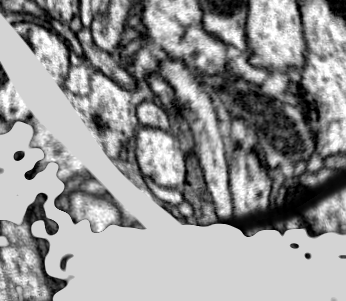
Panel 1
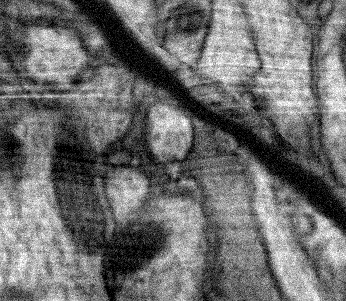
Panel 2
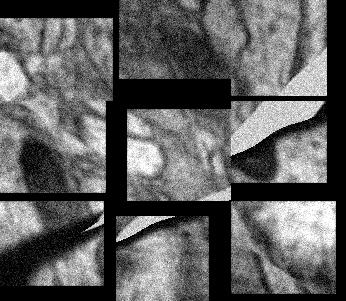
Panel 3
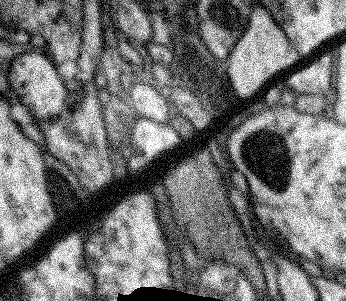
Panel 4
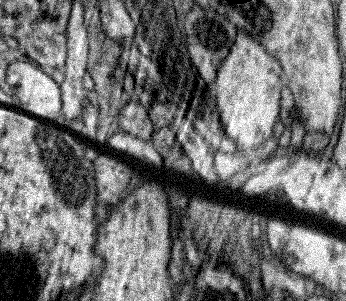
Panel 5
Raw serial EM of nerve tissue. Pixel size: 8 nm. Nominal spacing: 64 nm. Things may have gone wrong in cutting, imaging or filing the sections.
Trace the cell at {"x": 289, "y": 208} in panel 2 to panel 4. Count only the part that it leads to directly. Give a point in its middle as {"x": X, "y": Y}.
{"x": 240, "y": 182}

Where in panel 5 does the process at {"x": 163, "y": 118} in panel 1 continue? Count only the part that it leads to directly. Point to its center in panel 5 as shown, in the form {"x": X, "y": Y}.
{"x": 134, "y": 118}

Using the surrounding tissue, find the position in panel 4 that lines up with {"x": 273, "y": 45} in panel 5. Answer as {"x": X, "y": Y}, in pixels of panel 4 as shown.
{"x": 292, "y": 36}

